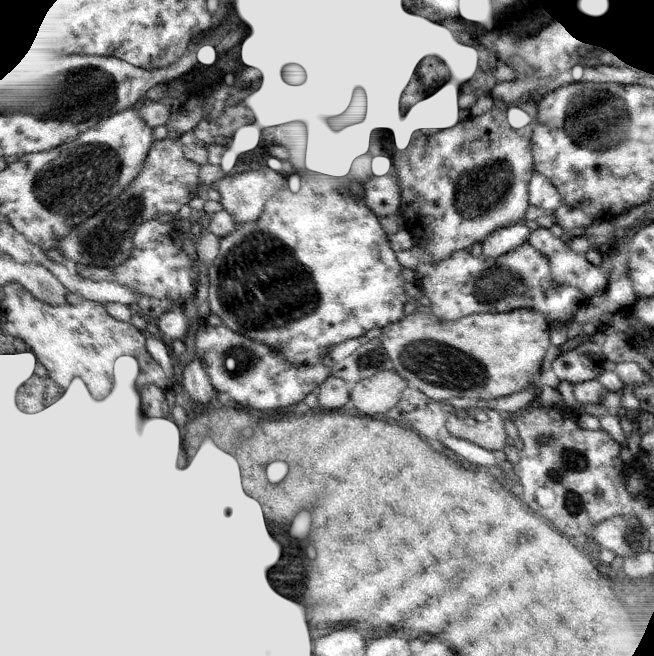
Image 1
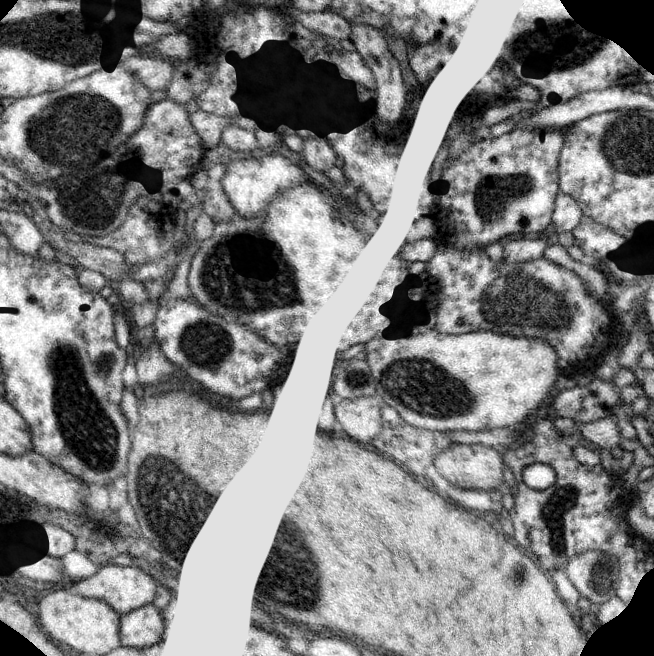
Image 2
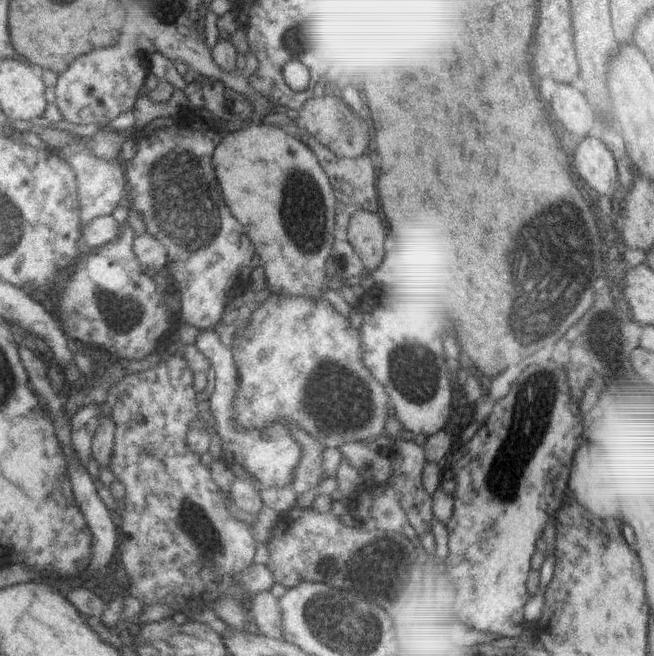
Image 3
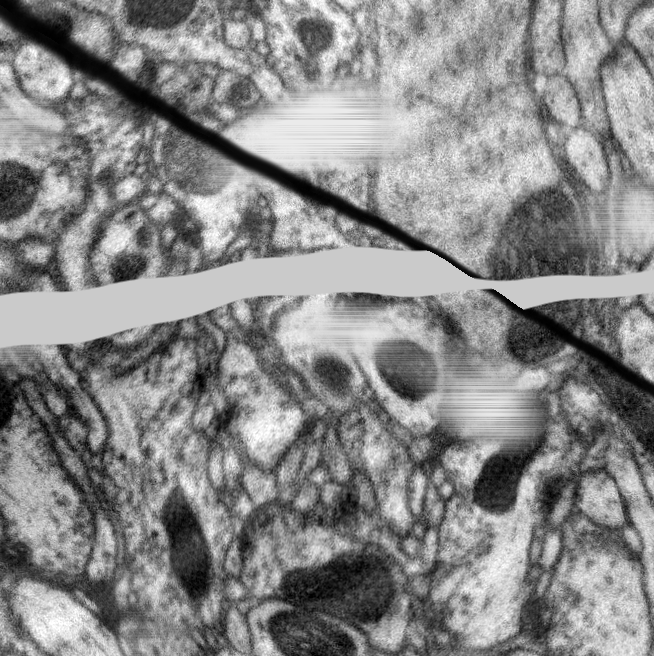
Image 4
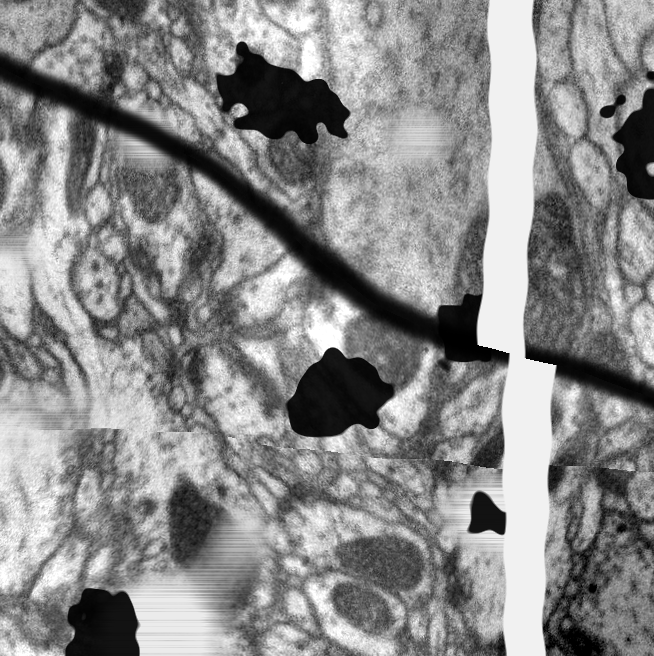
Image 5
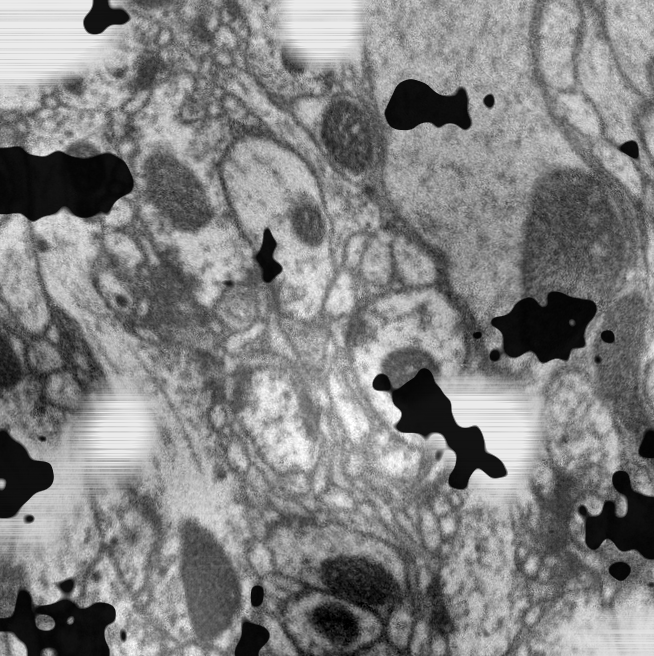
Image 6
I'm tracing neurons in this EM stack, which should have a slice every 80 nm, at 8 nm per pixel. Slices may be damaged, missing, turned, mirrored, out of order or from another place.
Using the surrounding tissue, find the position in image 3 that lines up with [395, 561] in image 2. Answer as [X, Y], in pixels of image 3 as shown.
[466, 163]

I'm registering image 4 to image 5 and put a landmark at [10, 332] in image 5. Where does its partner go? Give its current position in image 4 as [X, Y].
[18, 363]

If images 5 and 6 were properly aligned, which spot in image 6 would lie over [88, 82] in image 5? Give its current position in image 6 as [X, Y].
[124, 75]

